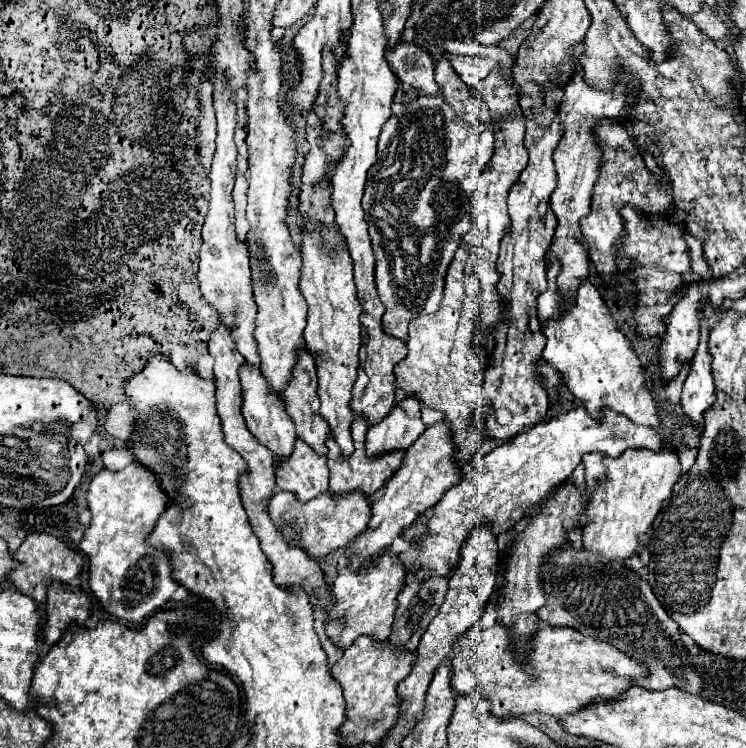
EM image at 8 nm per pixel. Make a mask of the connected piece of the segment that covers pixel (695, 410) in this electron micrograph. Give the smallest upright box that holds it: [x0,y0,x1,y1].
[680,320,714,432]

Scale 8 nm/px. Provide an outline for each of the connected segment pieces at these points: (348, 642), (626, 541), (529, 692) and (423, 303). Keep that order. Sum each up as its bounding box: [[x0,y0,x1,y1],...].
[[324,552,404,650],[582,444,680,562],[448,624,646,718],[362,58,494,342]]

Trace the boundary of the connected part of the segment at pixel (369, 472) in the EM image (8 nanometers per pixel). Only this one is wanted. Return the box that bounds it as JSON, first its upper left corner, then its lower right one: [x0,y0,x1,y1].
[328,418,404,496]

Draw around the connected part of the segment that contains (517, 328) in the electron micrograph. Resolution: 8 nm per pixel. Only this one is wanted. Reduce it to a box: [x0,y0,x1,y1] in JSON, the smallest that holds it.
[484,120,562,440]

